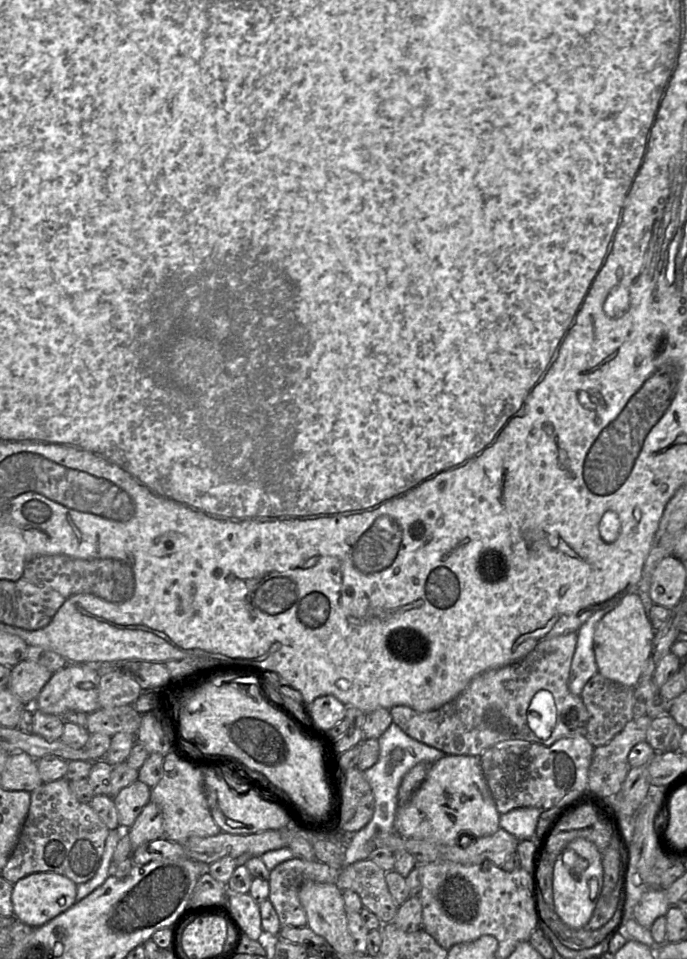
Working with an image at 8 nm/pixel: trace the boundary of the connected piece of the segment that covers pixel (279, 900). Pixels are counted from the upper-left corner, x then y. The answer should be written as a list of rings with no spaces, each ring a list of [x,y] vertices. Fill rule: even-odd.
[[[293,857],[278,864],[270,871],[268,899],[274,906],[281,926],[304,927],[308,925],[306,912],[299,900],[299,890],[306,882],[337,883],[337,874],[340,869],[318,860],[305,860]]]

